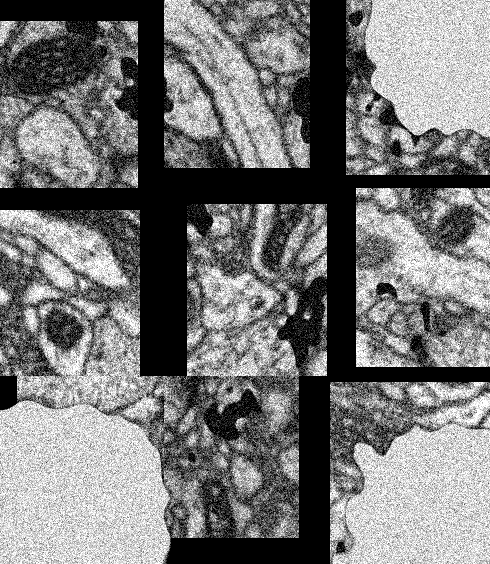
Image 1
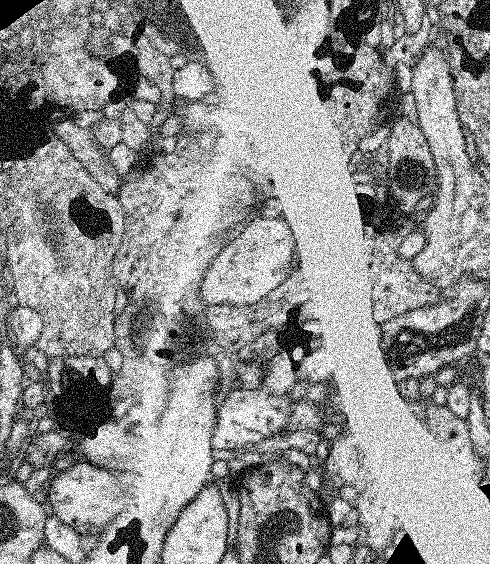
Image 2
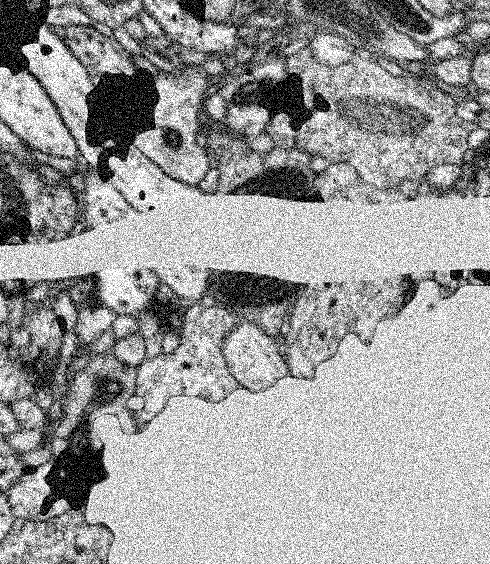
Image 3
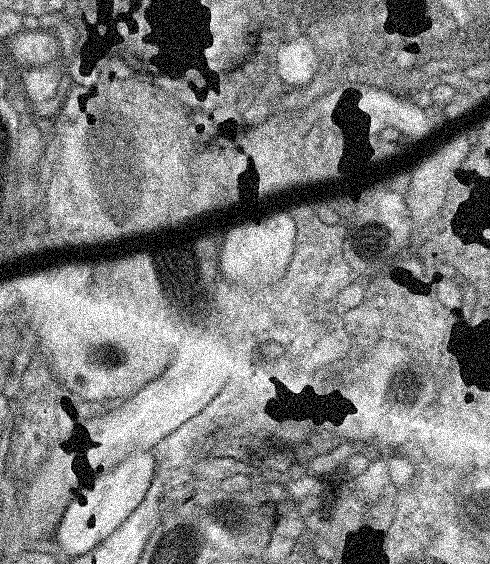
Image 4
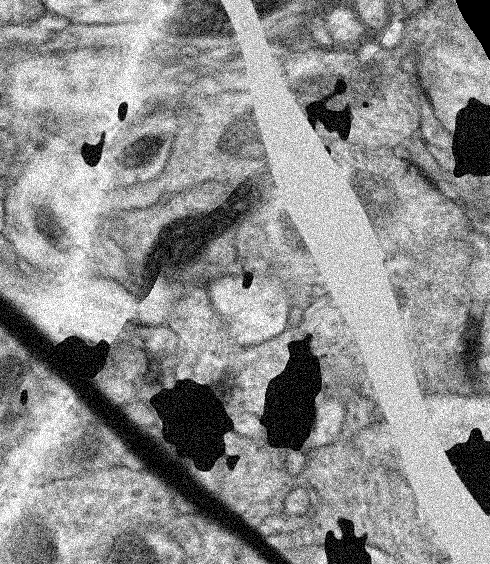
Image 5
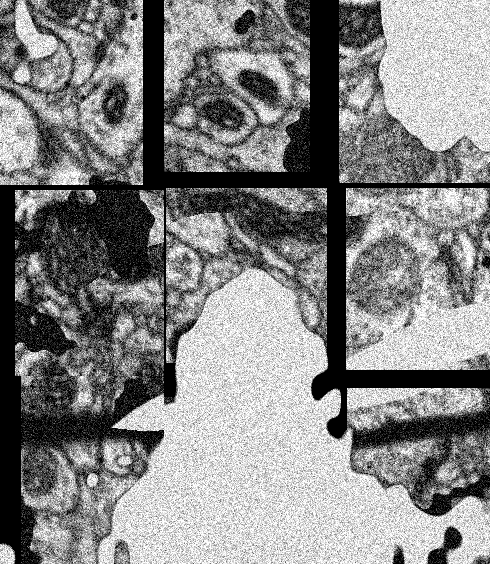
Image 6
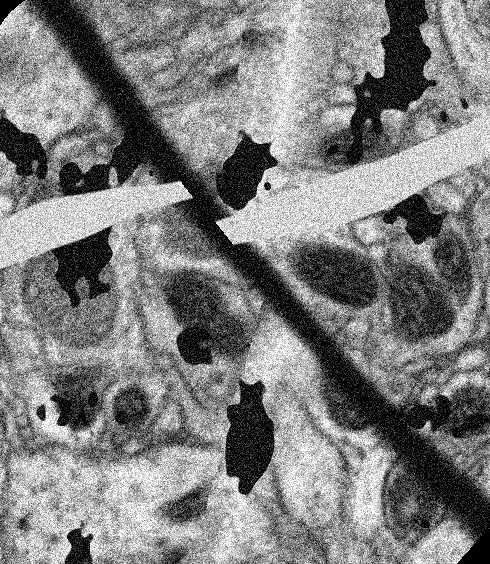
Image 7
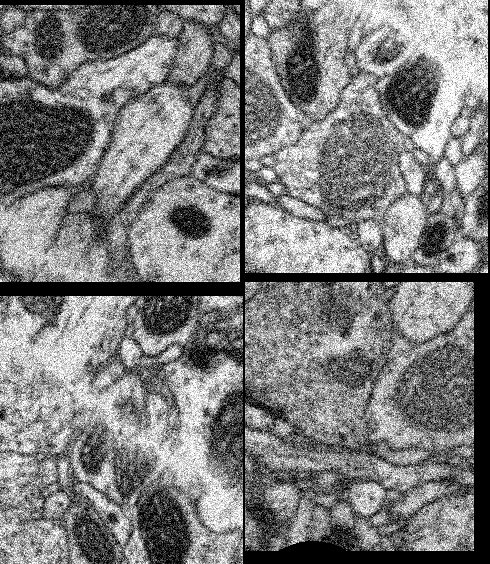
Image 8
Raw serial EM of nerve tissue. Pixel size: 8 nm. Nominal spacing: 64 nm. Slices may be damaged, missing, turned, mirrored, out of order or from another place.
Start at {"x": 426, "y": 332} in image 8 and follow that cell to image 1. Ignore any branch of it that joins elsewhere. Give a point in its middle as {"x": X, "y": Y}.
{"x": 46, "y": 138}

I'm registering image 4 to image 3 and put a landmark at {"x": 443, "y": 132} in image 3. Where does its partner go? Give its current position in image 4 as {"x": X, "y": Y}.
{"x": 117, "y": 103}

